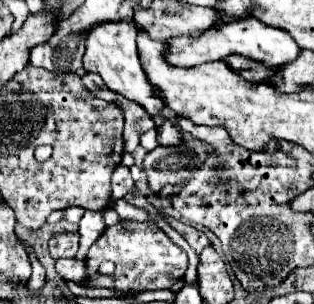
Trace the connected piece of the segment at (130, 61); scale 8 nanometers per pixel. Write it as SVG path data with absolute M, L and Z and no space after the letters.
M134 22L96 24L94 28L88 30L88 36L86 36L84 70L100 74L108 90L118 92L124 98L140 104L152 118L156 118L156 116L162 114L166 104L164 104L164 100L160 96L156 96L152 92L152 86L150 86L144 70L142 70L142 66L140 66L138 48L136 48L136 36L138 36L138 28L136 28Z

